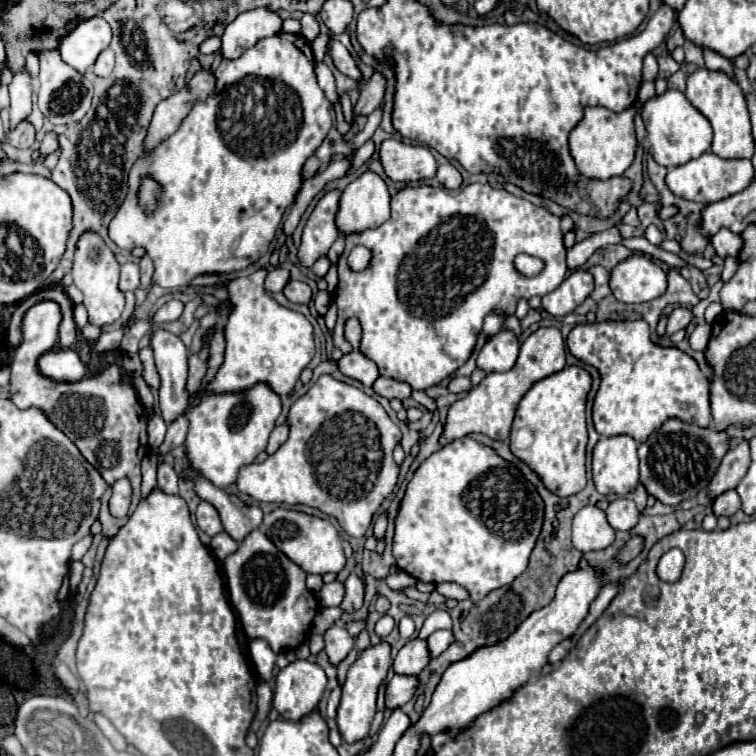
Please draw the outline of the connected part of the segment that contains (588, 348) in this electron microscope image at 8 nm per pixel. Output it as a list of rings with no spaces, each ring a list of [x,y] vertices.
[[[644,320],[574,326],[568,334],[568,348],[578,360],[596,366],[602,376],[602,384],[592,406],[592,420],[598,434],[628,434],[636,442],[644,442],[672,416],[700,428],[710,426],[708,378],[686,352],[674,346],[656,346],[650,340],[650,330]]]

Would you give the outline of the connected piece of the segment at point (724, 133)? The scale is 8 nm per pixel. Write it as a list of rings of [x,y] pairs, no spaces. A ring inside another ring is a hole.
[[[698,68],[688,76],[686,84],[686,98],[694,108],[698,108],[712,124],[714,128],[714,140],[712,140],[712,152],[720,158],[752,158],[754,154],[754,138],[750,128],[750,116],[746,106],[746,94],[738,86],[734,78],[720,70],[708,70]]]

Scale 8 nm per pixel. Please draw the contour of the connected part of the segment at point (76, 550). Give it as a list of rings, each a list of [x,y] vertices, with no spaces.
[[[88,534],[88,536],[82,538],[78,544],[74,544],[74,548],[72,548],[72,560],[80,560],[80,558],[88,552],[90,544],[92,544],[92,534]]]

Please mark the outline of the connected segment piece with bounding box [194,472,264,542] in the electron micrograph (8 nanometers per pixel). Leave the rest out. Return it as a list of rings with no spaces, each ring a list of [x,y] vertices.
[[[194,472],[194,492],[218,510],[224,530],[236,542],[244,540],[244,536],[252,532],[252,528],[258,528],[262,524],[264,512],[258,506],[246,506],[238,496],[232,496],[222,488],[216,488],[198,472]]]

